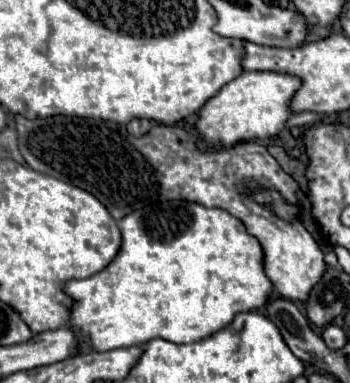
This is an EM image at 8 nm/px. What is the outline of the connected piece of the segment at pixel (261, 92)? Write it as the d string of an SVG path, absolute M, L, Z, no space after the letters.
M242 72L236 80L228 82L214 98L210 98L196 122L198 132L208 140L212 146L234 146L238 142L248 140L264 140L270 136L280 134L286 128L294 110L290 102L300 88L302 80L294 74L284 72Z

